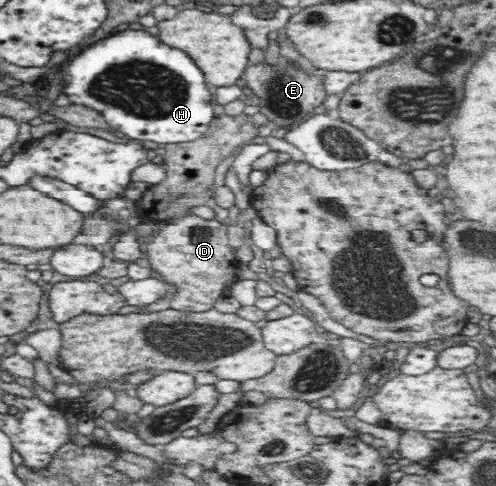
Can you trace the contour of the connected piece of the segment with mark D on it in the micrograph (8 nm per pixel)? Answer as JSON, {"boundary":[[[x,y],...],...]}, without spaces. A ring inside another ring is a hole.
{"boundary":[[[196,214],[182,215],[171,223],[162,222],[147,244],[147,258],[154,275],[162,276],[175,292],[170,308],[184,313],[205,312],[214,307],[219,296],[239,281],[236,269],[240,262],[228,245],[227,222],[204,219]]]}

